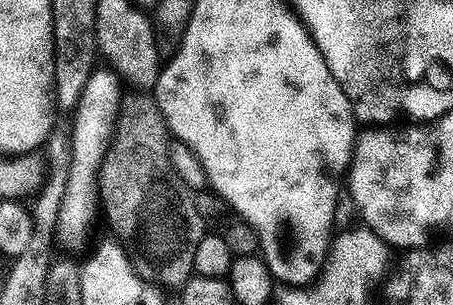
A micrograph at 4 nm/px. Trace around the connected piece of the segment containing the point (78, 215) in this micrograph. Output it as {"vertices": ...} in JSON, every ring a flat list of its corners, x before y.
{"vertices":[[98,67,95,68,95,71,89,75,89,79,84,85,83,89,81,90,80,97,77,98,77,105,74,107,73,112,71,114,72,118,72,129,70,131,70,135,68,134,68,142,70,144,70,167,69,167,69,175,68,179,66,181,66,188,64,190,64,195,62,196,62,201,60,201,60,207,57,215,57,223,55,224,53,230,55,232,55,244,60,248,60,246,68,251,68,253,74,253,70,251,78,251,80,250,86,243,88,239,88,235,90,233,90,227,95,219,95,217,98,217,98,212,100,209,100,204,98,201,98,171,100,165,103,163,103,158,107,153,107,149,110,148,111,143,111,137,114,136,115,131,115,123,118,120,118,113,119,113,119,105,122,102,124,98,124,89,122,86,122,82,120,78,118,78,118,75,115,74,114,71,110,70,110,68,107,67]]}

